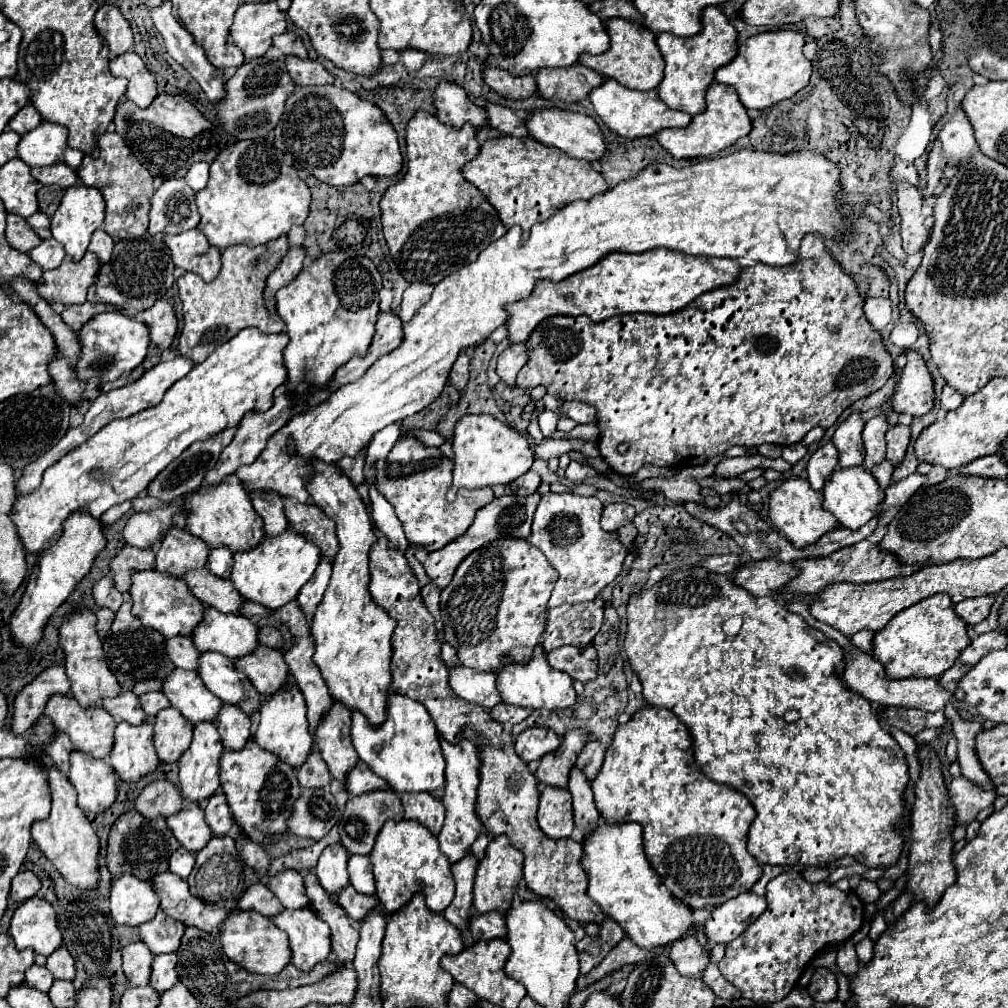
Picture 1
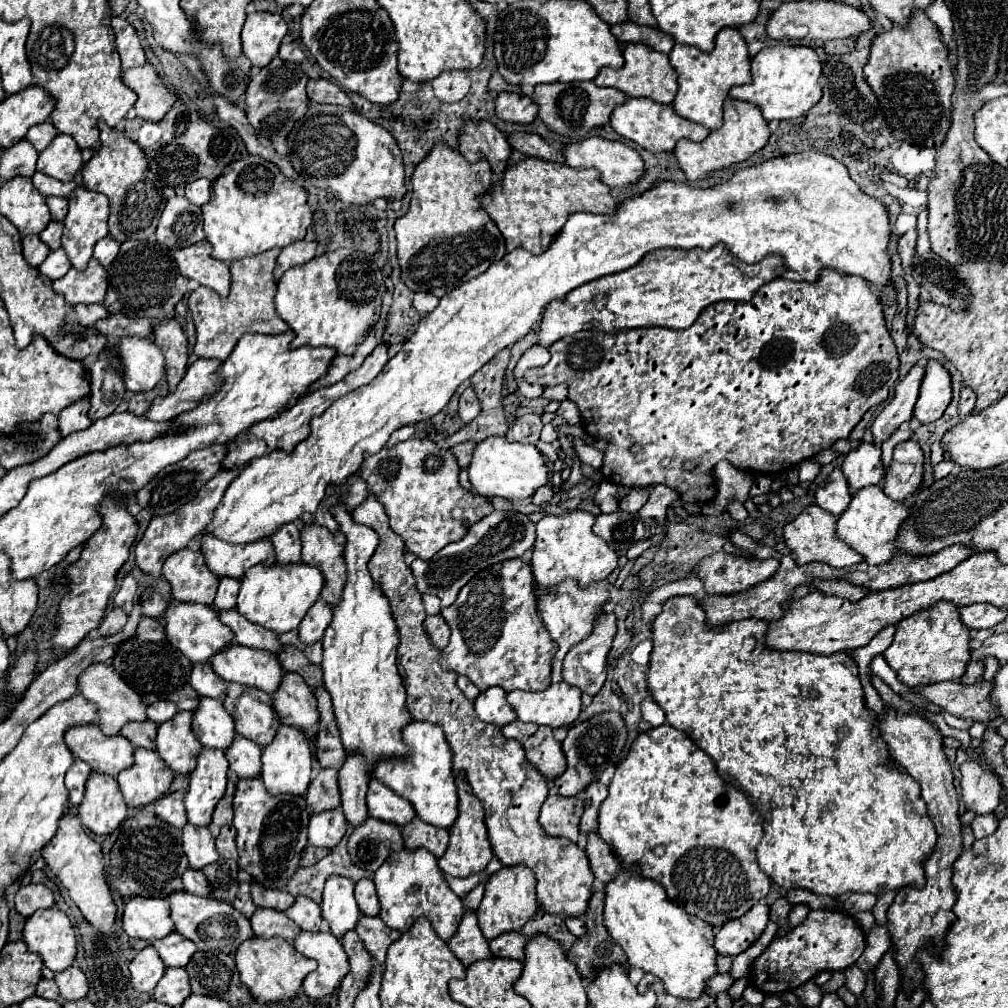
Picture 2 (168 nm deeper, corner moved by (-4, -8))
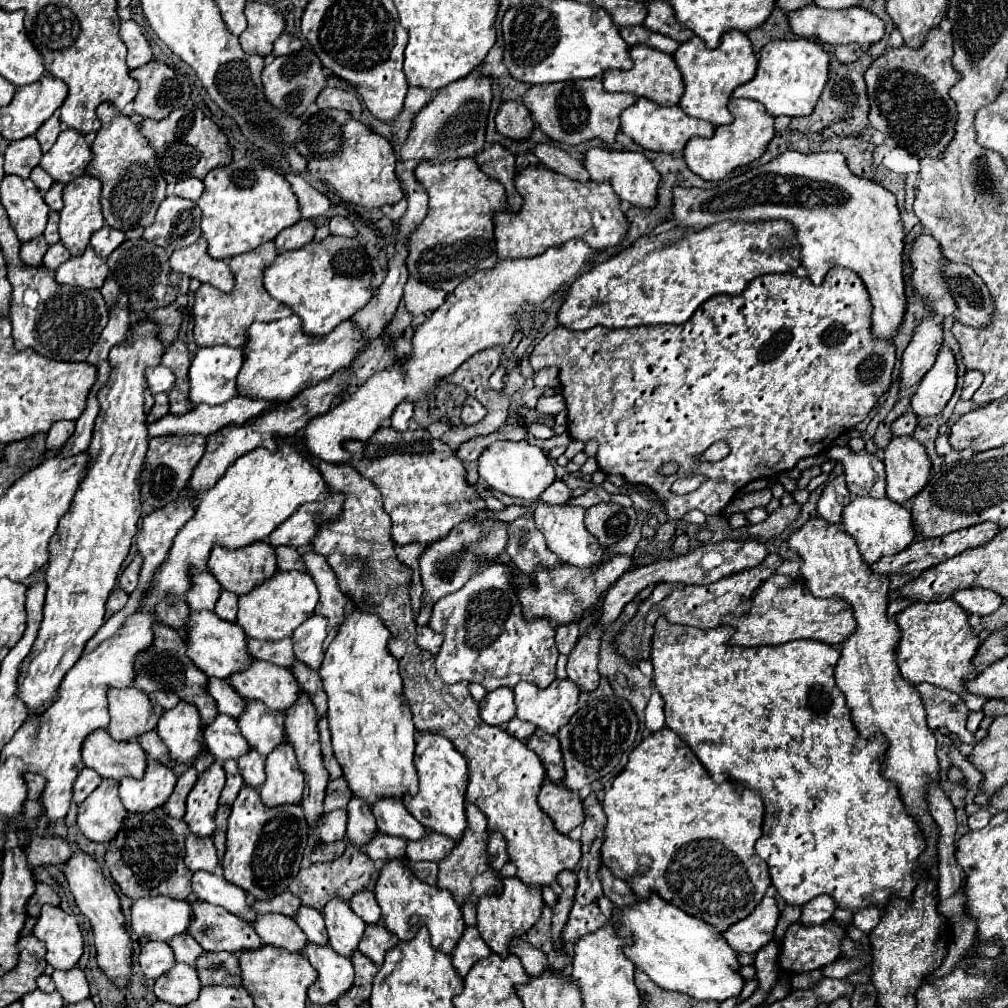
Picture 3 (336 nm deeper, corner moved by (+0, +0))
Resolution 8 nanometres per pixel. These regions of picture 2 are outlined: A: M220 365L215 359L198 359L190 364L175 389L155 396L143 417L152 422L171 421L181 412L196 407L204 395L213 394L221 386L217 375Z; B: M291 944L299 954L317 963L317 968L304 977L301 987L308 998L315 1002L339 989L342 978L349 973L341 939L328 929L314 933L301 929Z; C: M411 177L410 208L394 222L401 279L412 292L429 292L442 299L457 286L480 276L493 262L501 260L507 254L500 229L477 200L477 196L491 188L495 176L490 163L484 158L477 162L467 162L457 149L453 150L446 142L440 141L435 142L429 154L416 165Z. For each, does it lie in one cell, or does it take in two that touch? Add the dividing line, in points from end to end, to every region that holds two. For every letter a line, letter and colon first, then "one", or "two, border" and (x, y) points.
A: one
B: one
C: one

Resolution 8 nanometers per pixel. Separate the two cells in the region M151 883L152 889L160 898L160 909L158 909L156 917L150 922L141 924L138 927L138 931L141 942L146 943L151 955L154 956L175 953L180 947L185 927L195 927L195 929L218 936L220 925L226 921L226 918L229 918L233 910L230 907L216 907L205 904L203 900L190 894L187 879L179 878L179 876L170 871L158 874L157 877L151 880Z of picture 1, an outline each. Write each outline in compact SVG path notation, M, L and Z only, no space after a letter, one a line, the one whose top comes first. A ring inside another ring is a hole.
M170 871L158 874L151 883L160 898L160 909L185 927L195 927L218 936L220 925L233 910L230 907L205 904L190 894L187 879L179 878Z
M158 909L156 917L138 927L141 942L145 942L151 955L175 953L180 947L185 926L171 918L162 909Z

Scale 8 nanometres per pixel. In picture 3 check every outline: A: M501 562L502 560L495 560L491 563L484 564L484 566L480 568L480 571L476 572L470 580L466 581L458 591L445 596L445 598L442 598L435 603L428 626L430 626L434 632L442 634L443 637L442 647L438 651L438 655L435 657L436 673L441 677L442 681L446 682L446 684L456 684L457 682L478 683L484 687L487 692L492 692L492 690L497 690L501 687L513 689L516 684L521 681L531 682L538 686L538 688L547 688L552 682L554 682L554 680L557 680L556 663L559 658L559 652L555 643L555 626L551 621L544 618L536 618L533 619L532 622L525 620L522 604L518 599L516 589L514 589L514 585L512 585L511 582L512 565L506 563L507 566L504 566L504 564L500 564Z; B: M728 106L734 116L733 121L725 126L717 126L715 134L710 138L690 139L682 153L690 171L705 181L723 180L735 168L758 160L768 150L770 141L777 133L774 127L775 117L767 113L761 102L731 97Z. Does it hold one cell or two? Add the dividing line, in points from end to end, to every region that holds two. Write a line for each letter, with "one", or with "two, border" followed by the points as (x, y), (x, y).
A: one
B: one

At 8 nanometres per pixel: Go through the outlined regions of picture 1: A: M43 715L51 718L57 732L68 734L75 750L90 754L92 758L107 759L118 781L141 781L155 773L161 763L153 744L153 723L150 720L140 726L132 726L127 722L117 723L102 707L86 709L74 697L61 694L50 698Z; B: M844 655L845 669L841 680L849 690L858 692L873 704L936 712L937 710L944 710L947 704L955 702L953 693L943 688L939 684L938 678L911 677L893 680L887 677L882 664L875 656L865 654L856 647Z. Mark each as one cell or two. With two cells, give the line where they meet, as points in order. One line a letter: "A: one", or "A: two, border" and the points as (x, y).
A: two, border (117, 723), (114, 731), (113, 745), (107, 758)
B: one

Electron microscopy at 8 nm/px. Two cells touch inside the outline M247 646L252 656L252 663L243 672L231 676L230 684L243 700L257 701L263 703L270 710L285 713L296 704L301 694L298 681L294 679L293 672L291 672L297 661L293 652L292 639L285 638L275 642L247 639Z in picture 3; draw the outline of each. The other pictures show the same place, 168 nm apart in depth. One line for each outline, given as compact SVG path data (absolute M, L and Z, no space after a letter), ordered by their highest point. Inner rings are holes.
M291 638L275 642L247 639L247 646L252 659L271 662L275 666L292 669L297 661Z
M252 659L250 666L229 678L245 701L263 703L270 710L285 713L300 697L301 689L289 668Z

